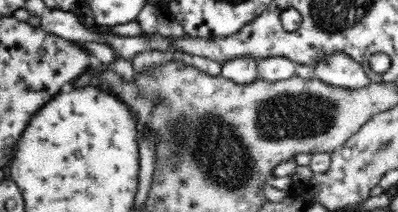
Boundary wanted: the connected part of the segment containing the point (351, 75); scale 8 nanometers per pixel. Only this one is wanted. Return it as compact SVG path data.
M329 53L323 59L319 59L314 63L314 75L327 84L349 89L370 82L362 65L345 53Z

